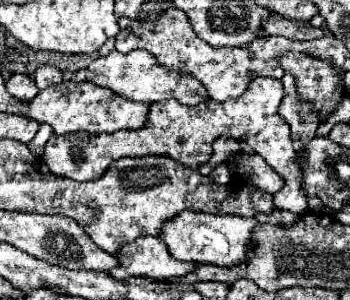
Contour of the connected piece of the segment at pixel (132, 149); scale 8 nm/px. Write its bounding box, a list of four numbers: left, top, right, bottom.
[41,77,307,215]

